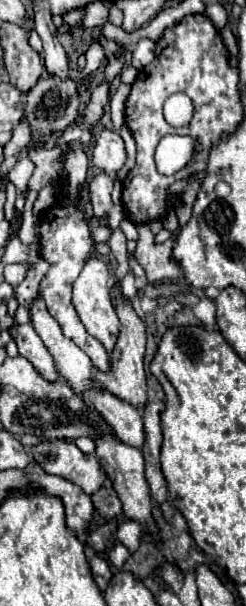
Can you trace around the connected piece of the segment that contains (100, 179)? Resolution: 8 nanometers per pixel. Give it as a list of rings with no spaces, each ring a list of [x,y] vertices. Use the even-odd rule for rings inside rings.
[[[98,173],[94,175],[90,181],[88,181],[88,187],[86,187],[86,199],[90,201],[96,217],[102,217],[102,215],[110,215],[108,217],[108,225],[112,229],[118,229],[118,223],[124,219],[122,215],[122,207],[120,205],[114,205],[112,203],[112,187],[114,187],[114,179],[108,177],[106,173]]]

